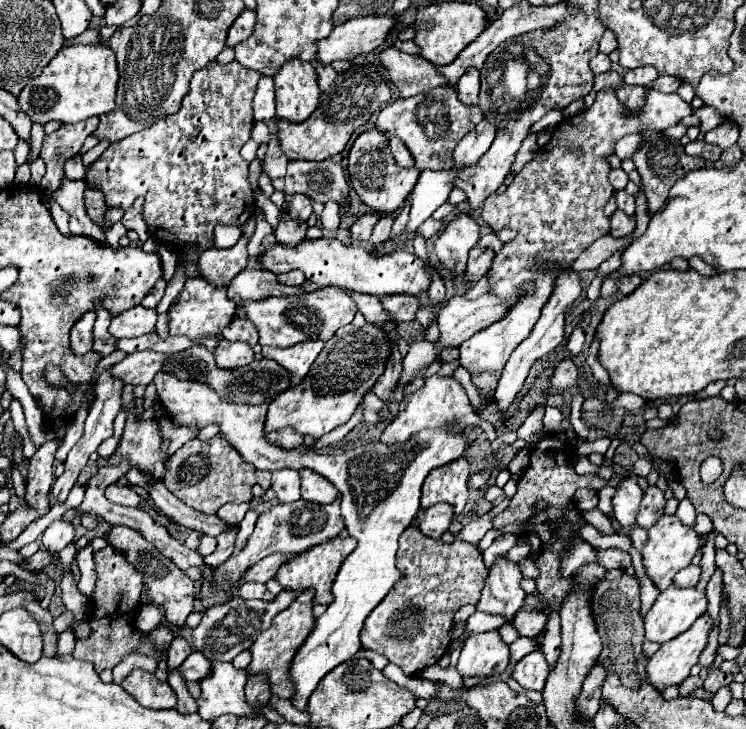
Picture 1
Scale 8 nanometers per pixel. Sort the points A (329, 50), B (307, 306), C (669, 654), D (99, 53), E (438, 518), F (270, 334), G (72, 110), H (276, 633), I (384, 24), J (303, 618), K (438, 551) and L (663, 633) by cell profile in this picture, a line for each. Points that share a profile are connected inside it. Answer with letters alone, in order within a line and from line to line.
A I
B F
C
D G
E
H J
K
L

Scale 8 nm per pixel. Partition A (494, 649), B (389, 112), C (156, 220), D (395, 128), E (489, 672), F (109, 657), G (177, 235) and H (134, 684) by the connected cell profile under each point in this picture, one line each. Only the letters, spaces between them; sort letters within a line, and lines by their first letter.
A E
B D
C G
F
H

